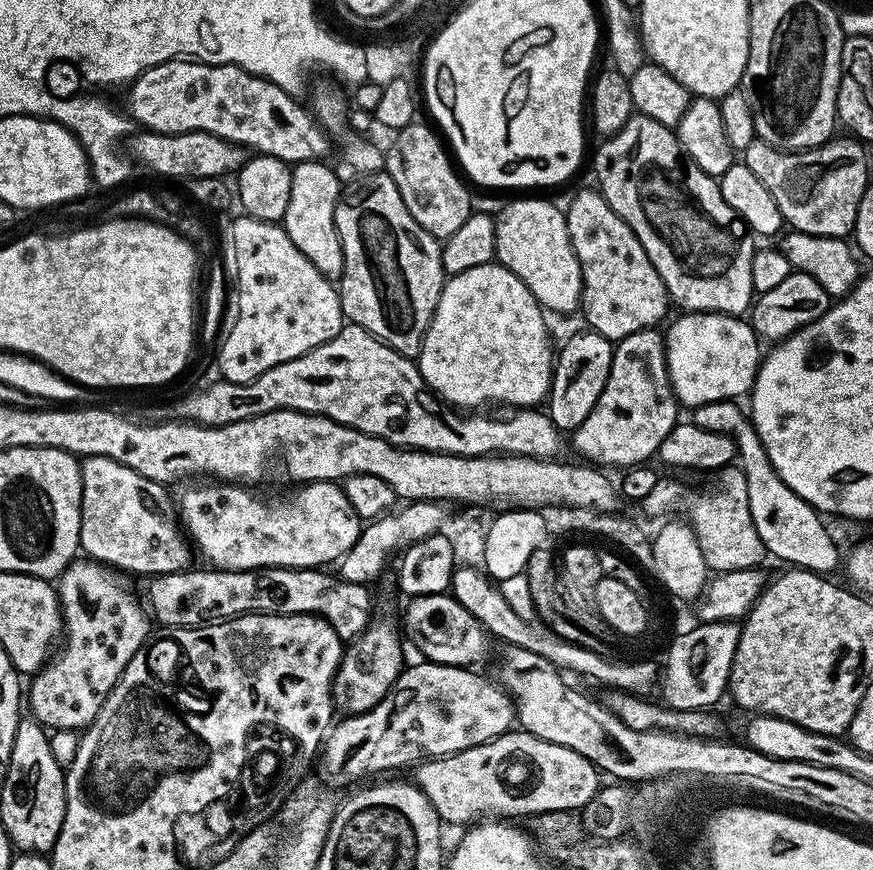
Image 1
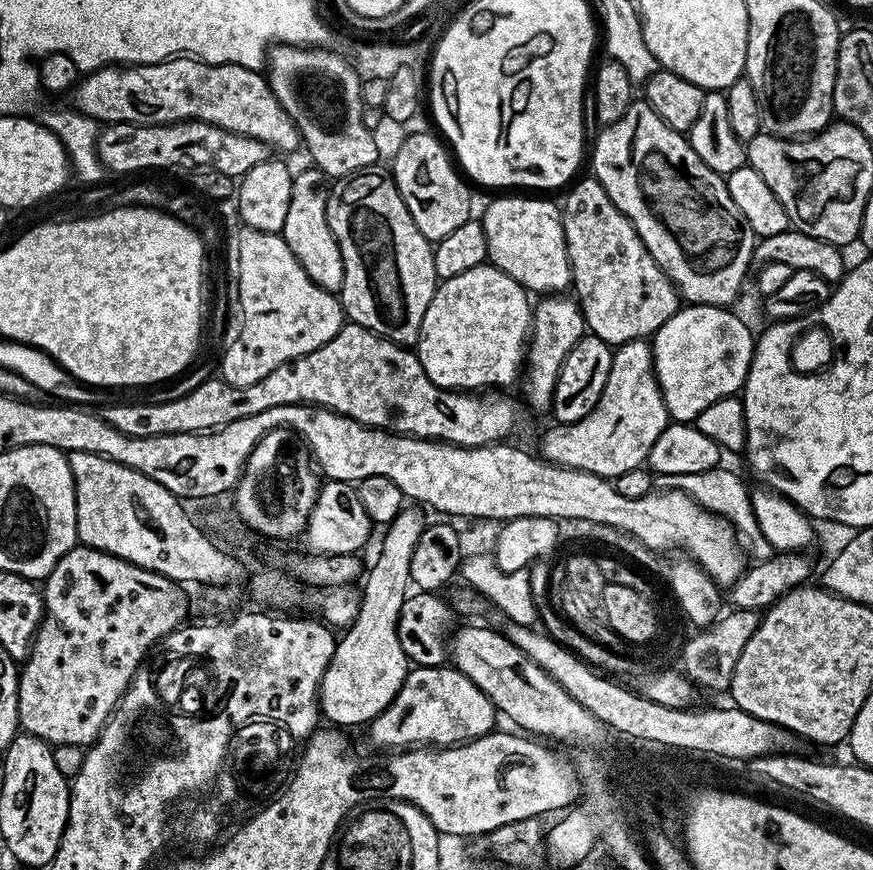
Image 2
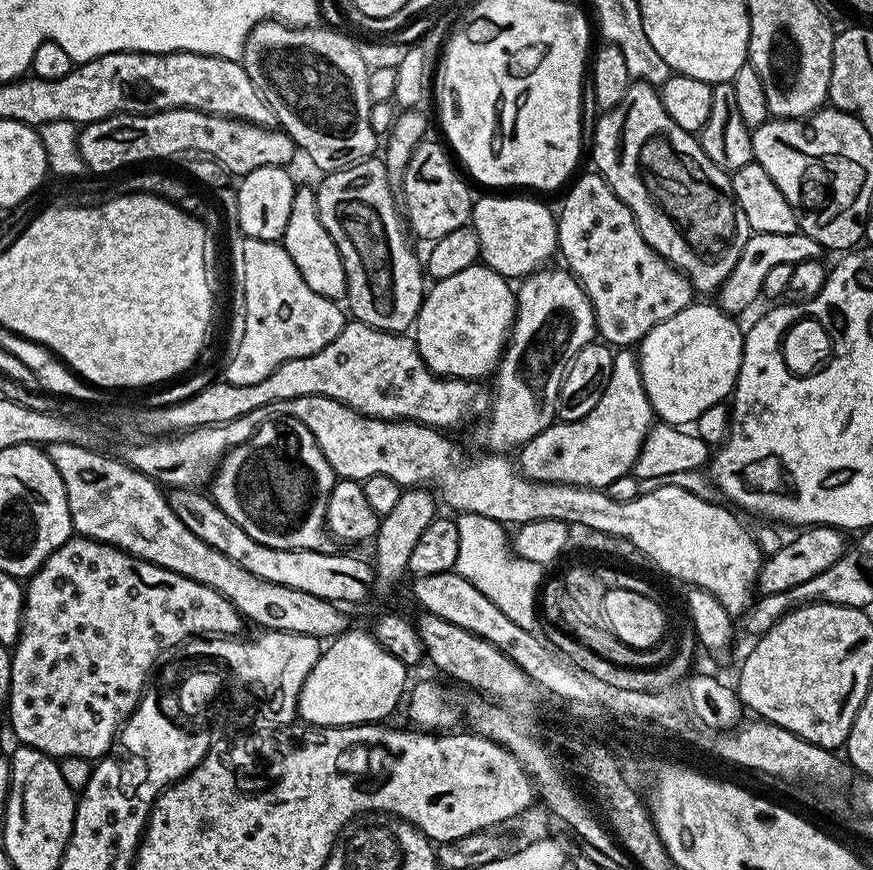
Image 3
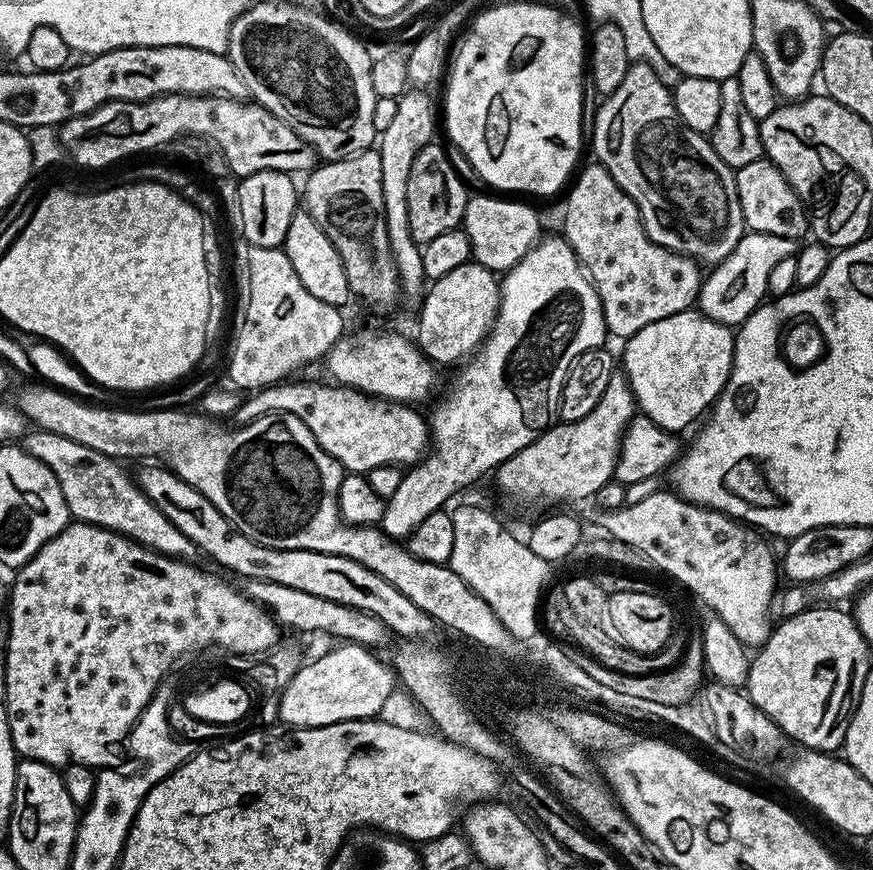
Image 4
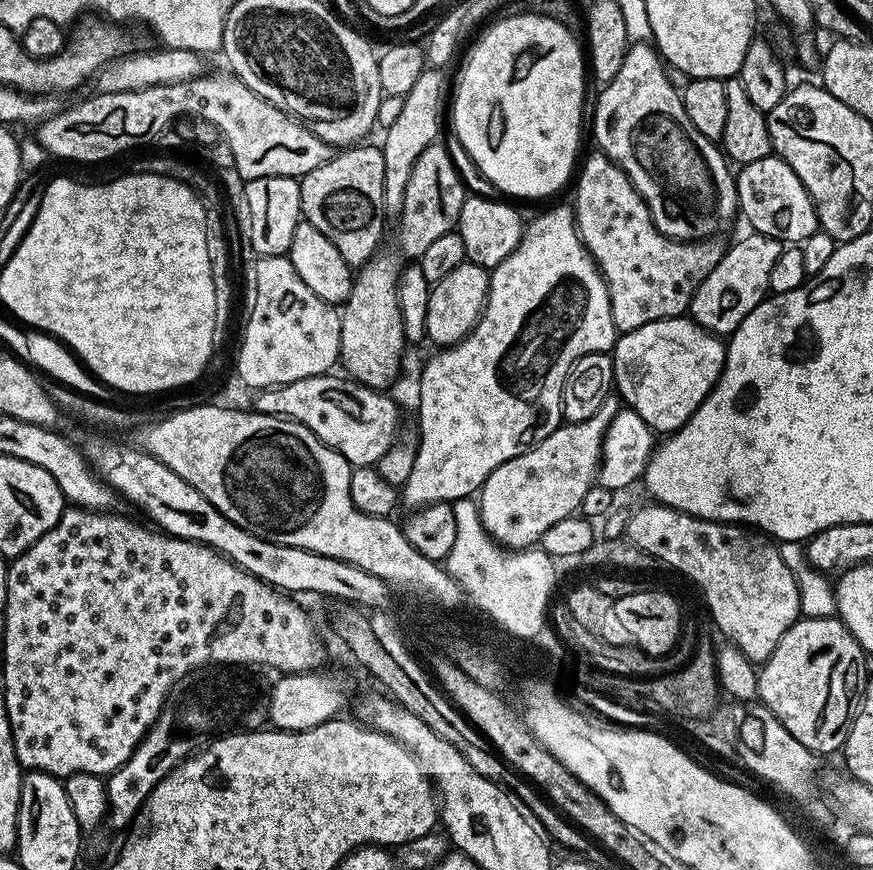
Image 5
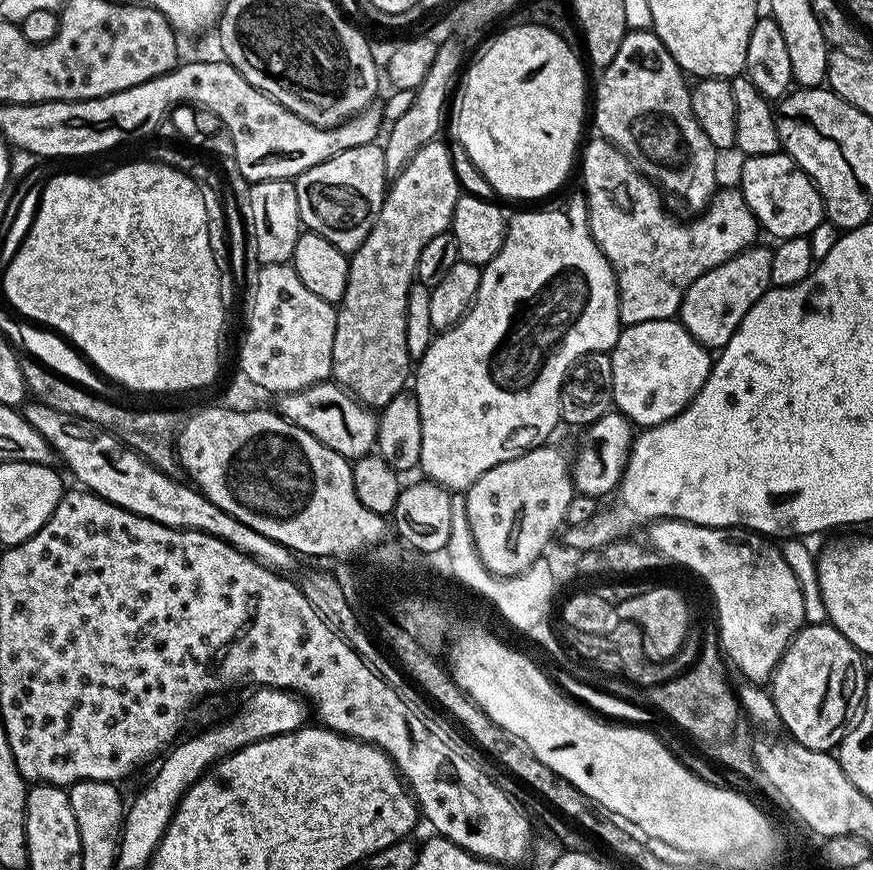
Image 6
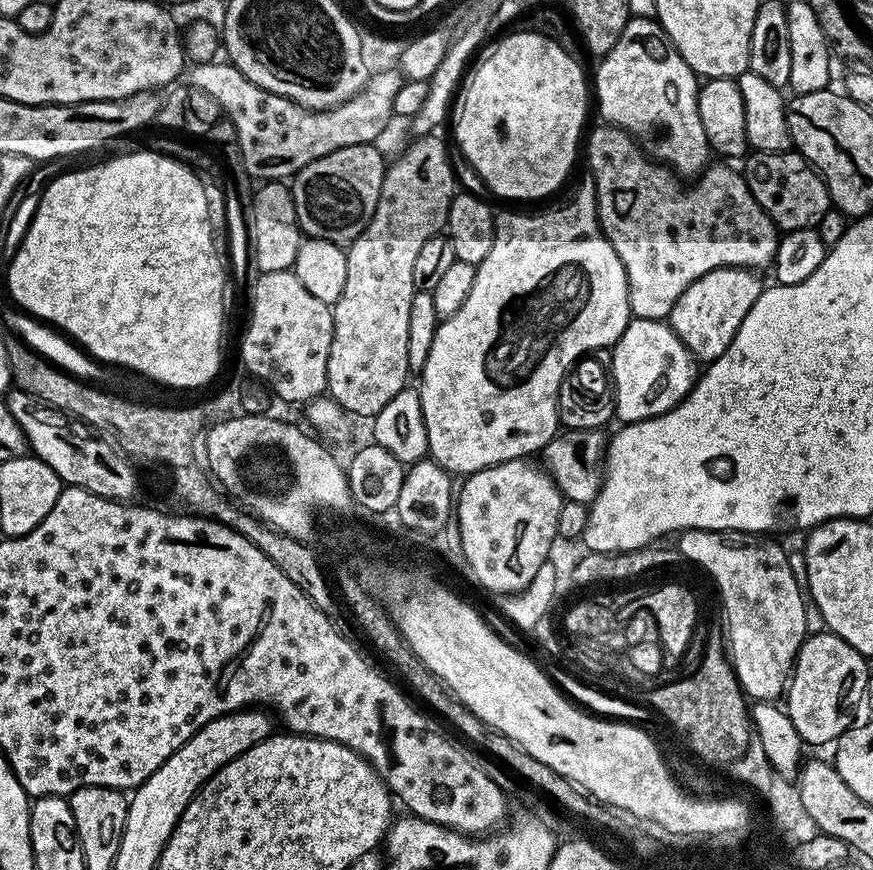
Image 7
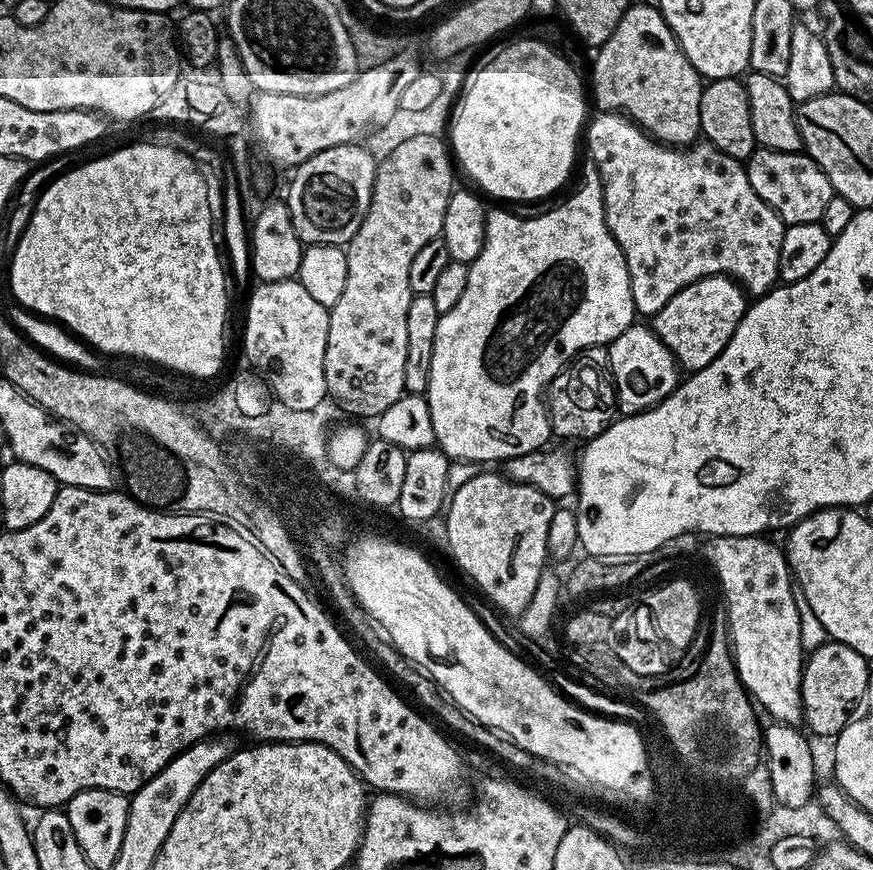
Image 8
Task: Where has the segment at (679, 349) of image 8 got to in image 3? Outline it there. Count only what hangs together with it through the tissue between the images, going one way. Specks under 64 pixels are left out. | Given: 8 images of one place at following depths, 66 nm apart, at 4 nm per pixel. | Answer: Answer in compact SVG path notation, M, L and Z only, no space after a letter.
M799 230L794 234L752 232L742 250L742 258L738 258L738 266L734 266L734 270L730 270L730 274L725 278L718 290L720 308L723 312L729 314L741 314L740 312L746 311L756 299L761 299L764 283L766 282L766 273L773 266L779 264L794 265L807 260L820 260L821 256L820 244L814 242L814 238L810 238L806 233Z

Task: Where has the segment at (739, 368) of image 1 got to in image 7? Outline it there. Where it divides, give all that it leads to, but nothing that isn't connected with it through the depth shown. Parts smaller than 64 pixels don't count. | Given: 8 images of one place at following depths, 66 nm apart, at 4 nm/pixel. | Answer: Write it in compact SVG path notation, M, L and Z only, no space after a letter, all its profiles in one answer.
M629 319L626 330L610 349L614 389L614 416L624 424L649 420L666 414L693 386L698 376L698 364L674 330L663 320Z

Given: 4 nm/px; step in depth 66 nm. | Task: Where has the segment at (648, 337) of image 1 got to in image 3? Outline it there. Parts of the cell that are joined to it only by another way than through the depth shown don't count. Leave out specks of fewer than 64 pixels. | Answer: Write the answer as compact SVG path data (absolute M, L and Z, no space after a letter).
M620 350L613 355L610 378L598 406L574 422L553 422L534 438L527 440L519 449L518 467L531 480L541 480L547 484L577 484L579 488L598 488L607 490L614 478L629 475L636 467L636 459L642 450L642 442L652 429L654 413L650 398L646 398L646 386L642 386L642 374L637 353L632 350Z

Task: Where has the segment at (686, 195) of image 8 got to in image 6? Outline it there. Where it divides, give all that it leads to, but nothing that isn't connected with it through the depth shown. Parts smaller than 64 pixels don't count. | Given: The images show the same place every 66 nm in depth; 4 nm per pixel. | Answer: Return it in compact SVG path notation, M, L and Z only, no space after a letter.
M595 139L588 145L583 145L582 155L578 160L578 172L580 168L581 174L584 175L582 195L588 203L590 234L594 242L598 242L612 269L616 271L621 325L671 320L679 313L682 298L694 281L729 260L731 256L737 256L753 247L757 243L756 235L761 235L762 229L756 223L754 214L750 212L750 206L746 206L746 198L736 186L721 187L708 203L708 207L695 218L685 219L688 220L685 224L675 220L680 218L666 210L661 189L636 169L636 165L629 160L625 152L615 148L609 140Z

